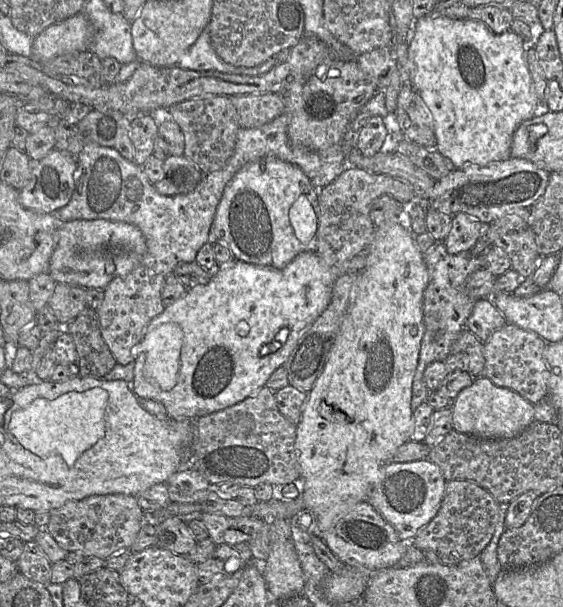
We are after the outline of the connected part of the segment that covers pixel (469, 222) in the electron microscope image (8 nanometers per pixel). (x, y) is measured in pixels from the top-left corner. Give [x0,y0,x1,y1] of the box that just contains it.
[445,213,484,255]

